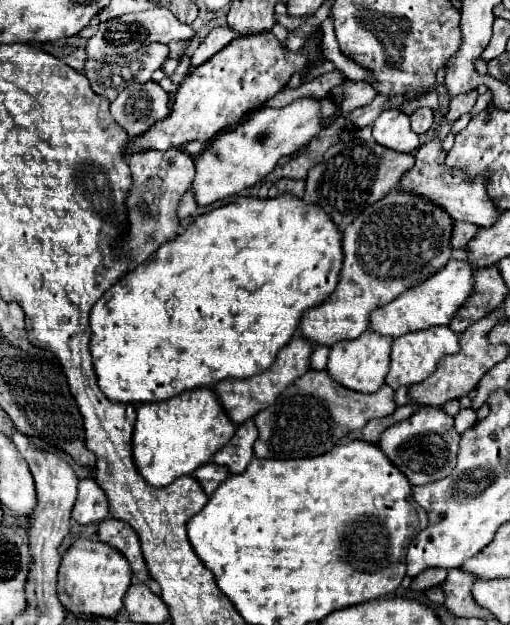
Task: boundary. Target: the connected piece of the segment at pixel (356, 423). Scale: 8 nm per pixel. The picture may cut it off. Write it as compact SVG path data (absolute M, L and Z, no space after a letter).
M307 370L283 390L273 406L253 418L259 430L253 452L257 458L313 458L331 450L347 432L361 430L371 418L389 416L393 410L393 390L387 384L375 394L359 394L335 384L325 370Z

